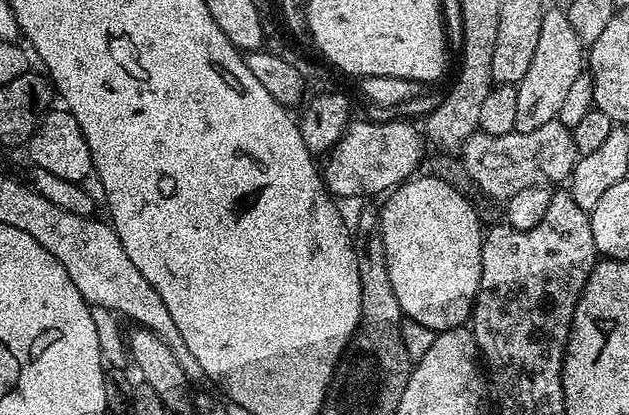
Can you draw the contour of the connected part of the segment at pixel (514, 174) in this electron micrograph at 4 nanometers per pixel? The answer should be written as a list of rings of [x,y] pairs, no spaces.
[[[557,120],[543,124],[533,132],[515,130],[504,136],[488,136],[479,132],[471,136],[460,151],[467,176],[488,197],[499,200],[516,196],[516,192],[524,192],[524,188],[553,187],[555,184],[565,183],[579,157],[571,127]]]

